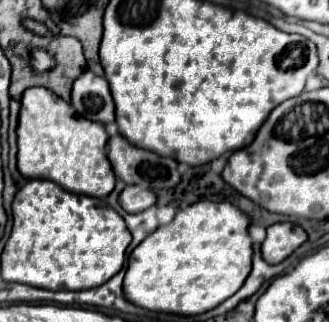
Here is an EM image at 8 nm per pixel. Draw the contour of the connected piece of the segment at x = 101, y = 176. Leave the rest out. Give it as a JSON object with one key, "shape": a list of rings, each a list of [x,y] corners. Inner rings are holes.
{"shape":[[[28,88],[22,96],[18,122],[18,170],[24,178],[50,178],[66,190],[94,198],[106,198],[116,176],[106,156],[108,132],[104,124],[76,114],[70,102],[48,88]]]}

